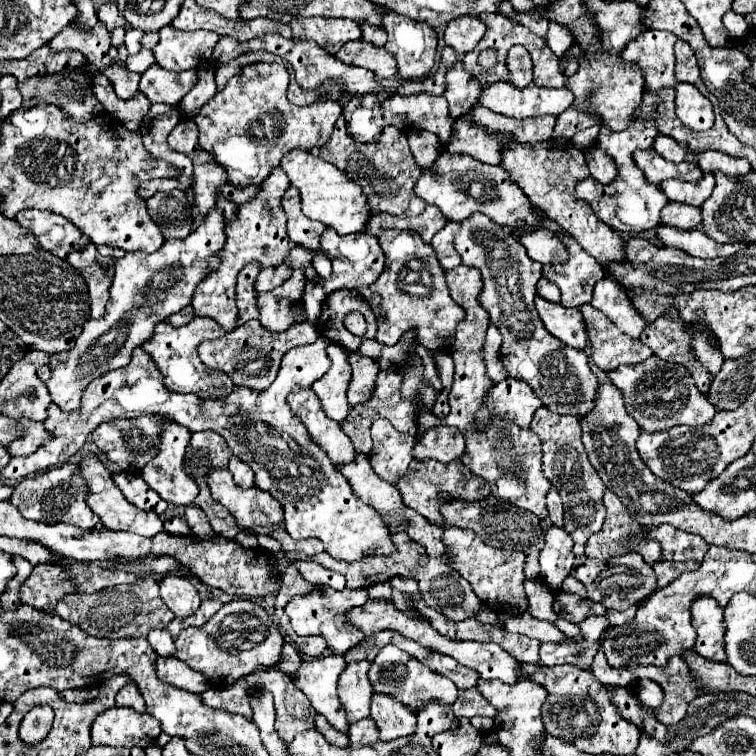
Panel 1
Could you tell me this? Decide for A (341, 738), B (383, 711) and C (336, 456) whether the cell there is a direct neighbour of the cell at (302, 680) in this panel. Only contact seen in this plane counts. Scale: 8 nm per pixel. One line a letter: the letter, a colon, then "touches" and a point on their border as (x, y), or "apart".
A: touches (332, 725)
B: apart
C: apart

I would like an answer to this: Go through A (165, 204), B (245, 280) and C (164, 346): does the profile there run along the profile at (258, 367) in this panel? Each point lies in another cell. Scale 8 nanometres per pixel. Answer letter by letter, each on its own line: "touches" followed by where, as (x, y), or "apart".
A: apart
B: touches (246, 321)
C: touches (211, 367)

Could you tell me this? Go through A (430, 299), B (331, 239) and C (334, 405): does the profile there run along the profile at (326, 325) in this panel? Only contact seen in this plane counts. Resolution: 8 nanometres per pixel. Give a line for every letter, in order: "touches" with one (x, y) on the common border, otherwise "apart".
A: touches (374, 325)
B: touches (325, 299)
C: touches (336, 343)

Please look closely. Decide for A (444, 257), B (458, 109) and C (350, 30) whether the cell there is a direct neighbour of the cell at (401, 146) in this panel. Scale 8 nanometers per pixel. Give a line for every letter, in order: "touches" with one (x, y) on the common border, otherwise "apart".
A: apart
B: apart
C: apart

